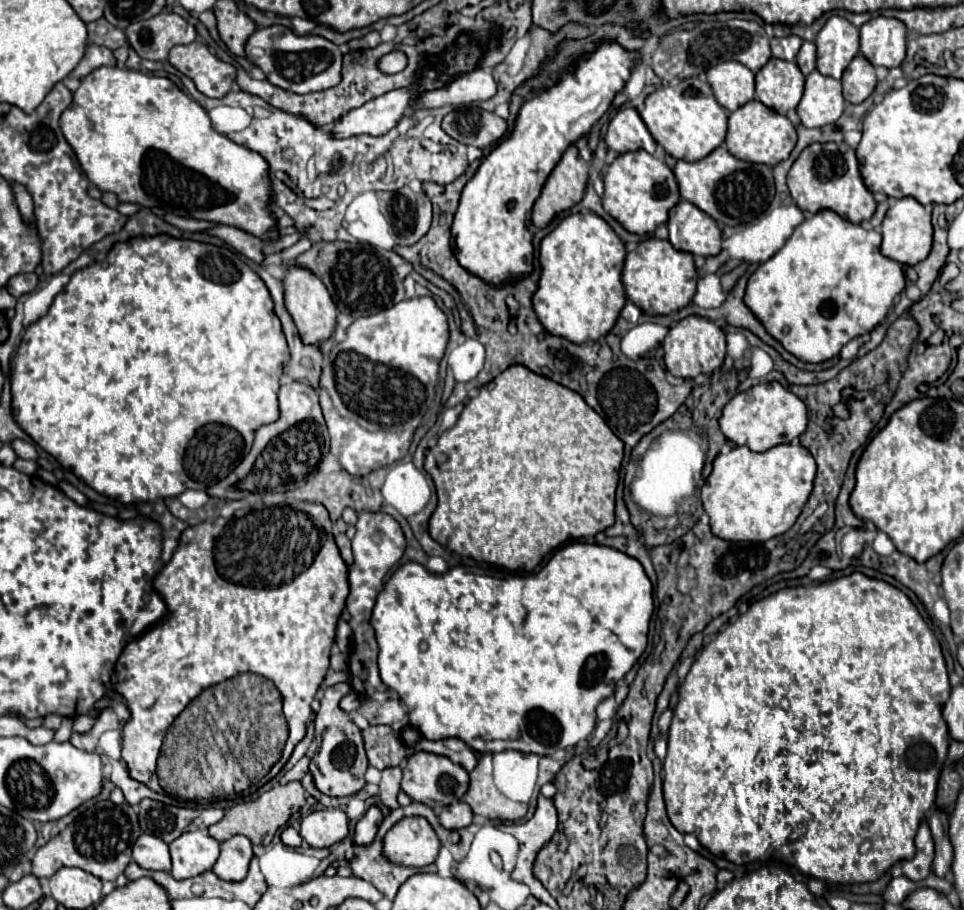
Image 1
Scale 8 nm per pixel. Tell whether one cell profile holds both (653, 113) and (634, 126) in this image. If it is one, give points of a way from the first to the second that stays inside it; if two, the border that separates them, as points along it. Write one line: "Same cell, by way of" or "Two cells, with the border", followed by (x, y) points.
Two cells, with the border (640, 109), (639, 114), (642, 116), (648, 131), (653, 135), (659, 148)

